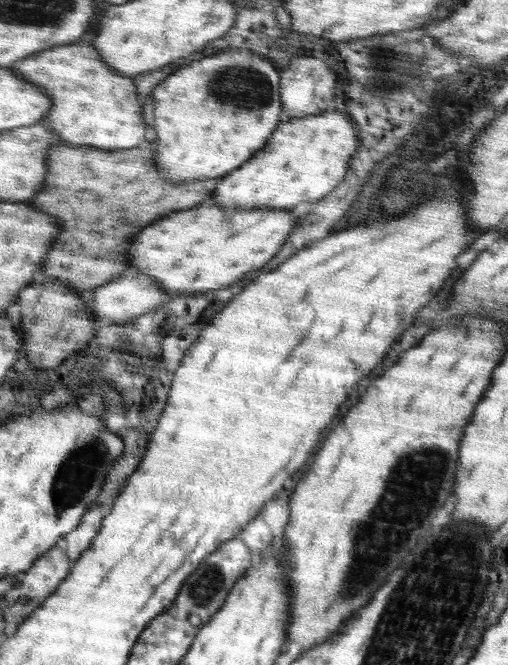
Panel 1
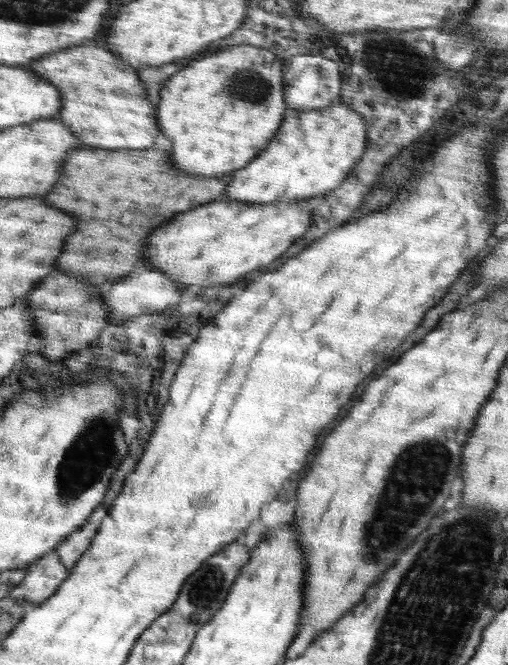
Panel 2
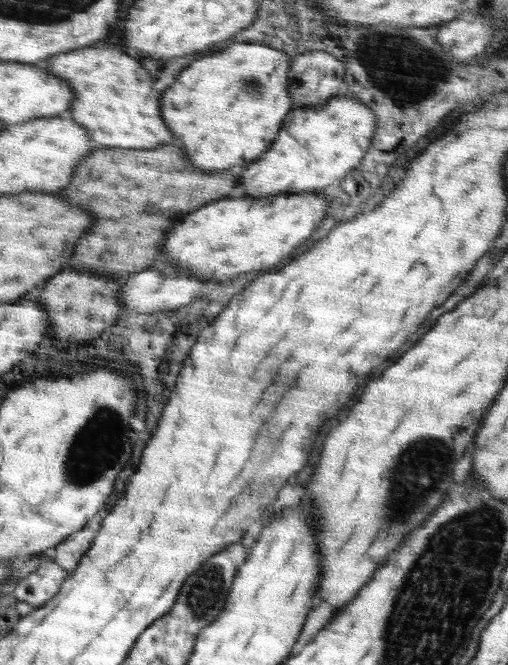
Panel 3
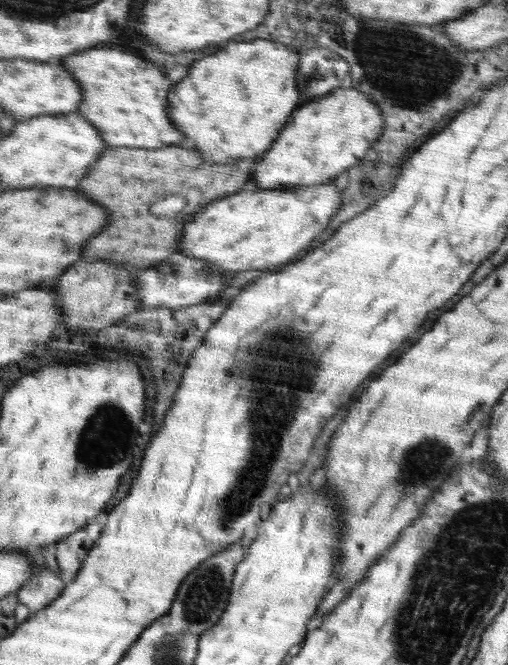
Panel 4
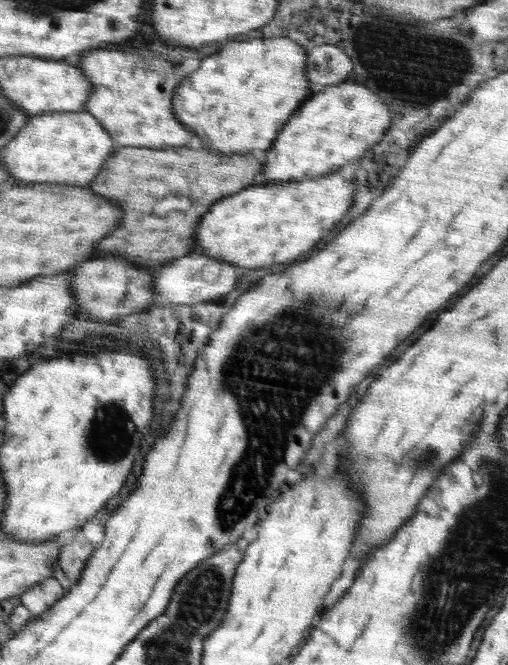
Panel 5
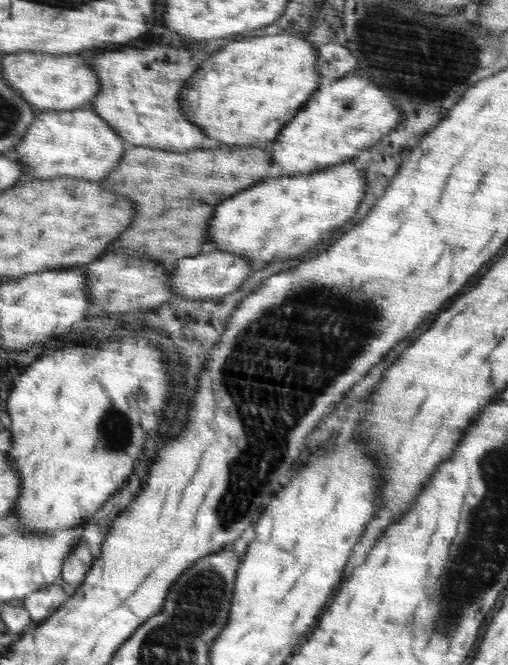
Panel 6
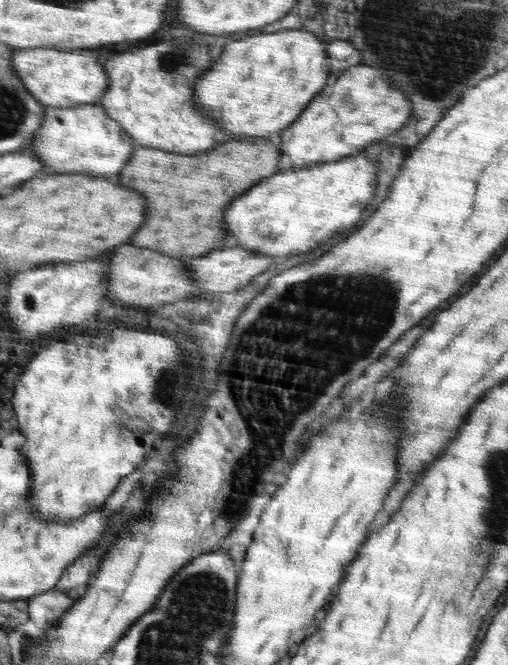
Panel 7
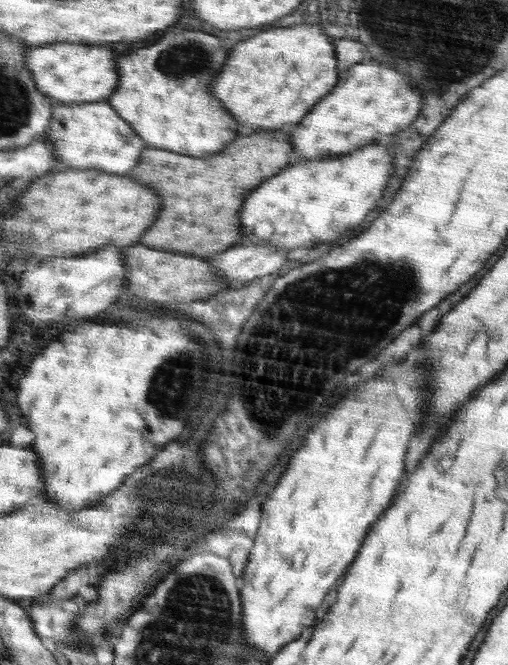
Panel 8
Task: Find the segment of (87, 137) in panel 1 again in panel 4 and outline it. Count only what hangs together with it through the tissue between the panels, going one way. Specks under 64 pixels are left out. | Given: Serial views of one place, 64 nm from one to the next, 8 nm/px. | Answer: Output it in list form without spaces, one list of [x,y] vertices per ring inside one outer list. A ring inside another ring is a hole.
[[[101,45],[56,61],[81,83],[84,100],[76,112],[101,131],[106,146],[157,149],[162,144],[168,146],[186,140],[166,115],[168,92],[174,82],[144,56]]]

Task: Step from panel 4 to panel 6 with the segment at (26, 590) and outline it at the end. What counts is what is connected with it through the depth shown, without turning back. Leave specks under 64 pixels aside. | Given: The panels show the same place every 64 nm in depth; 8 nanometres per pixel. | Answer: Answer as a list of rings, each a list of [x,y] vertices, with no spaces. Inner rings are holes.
[[[56,582],[46,586],[45,589],[29,594],[23,599],[23,606],[28,610],[32,622],[38,624],[56,612],[56,608],[60,608],[68,598],[69,595],[62,589],[62,585]]]

